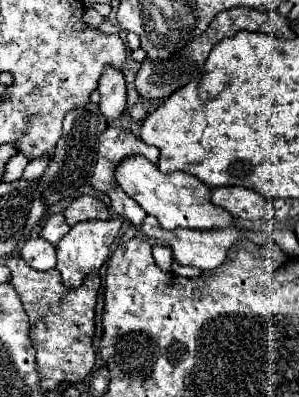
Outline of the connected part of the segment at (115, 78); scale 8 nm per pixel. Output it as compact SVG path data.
M106 66L100 76L100 112L106 118L118 118L126 110L126 80L122 70Z

